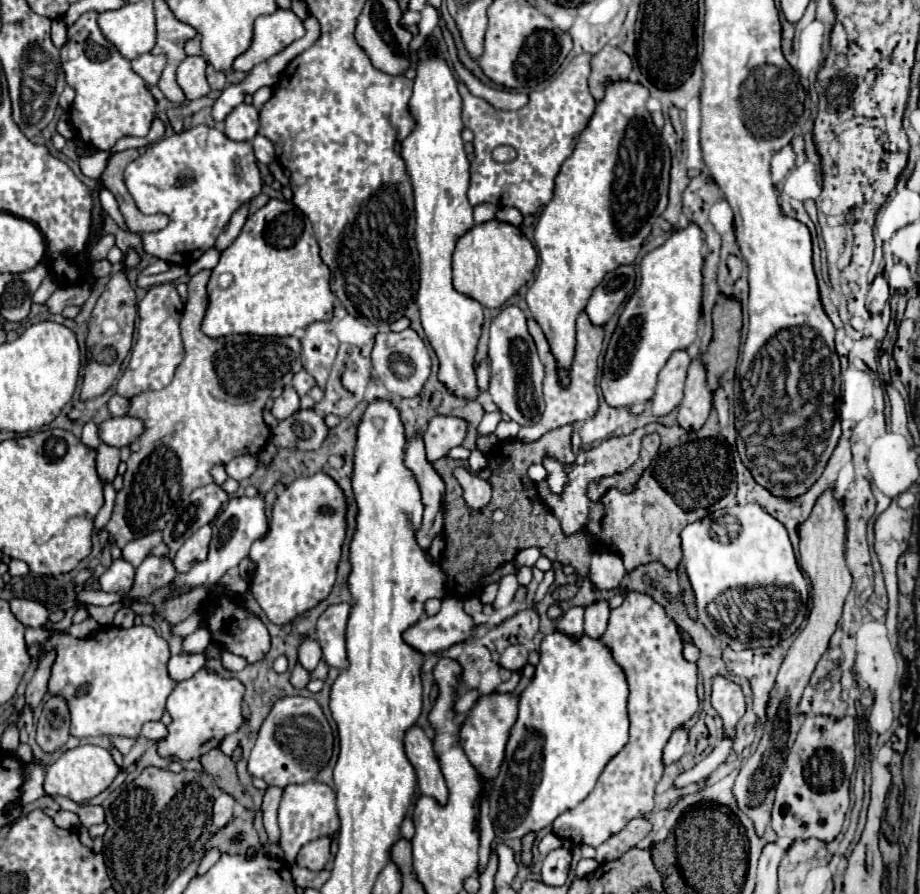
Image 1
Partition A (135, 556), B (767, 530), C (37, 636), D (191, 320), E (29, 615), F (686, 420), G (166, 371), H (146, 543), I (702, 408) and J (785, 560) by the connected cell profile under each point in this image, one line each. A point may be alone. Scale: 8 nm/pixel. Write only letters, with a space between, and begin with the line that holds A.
A H
B J
C
D
E
F I
G

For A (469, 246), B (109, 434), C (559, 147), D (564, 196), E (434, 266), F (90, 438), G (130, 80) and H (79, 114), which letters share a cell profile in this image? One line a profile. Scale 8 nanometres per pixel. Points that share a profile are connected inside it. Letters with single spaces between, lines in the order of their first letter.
A
B
C
D
E
F
G H

